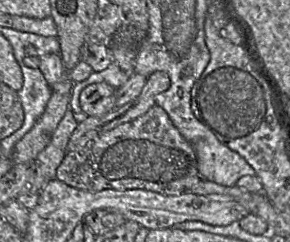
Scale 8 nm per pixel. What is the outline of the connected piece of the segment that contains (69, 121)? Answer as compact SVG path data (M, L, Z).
M68 109L59 122L49 144L38 154L37 162L43 173L50 179L55 178L56 169L65 156L69 140L78 124L73 112Z

